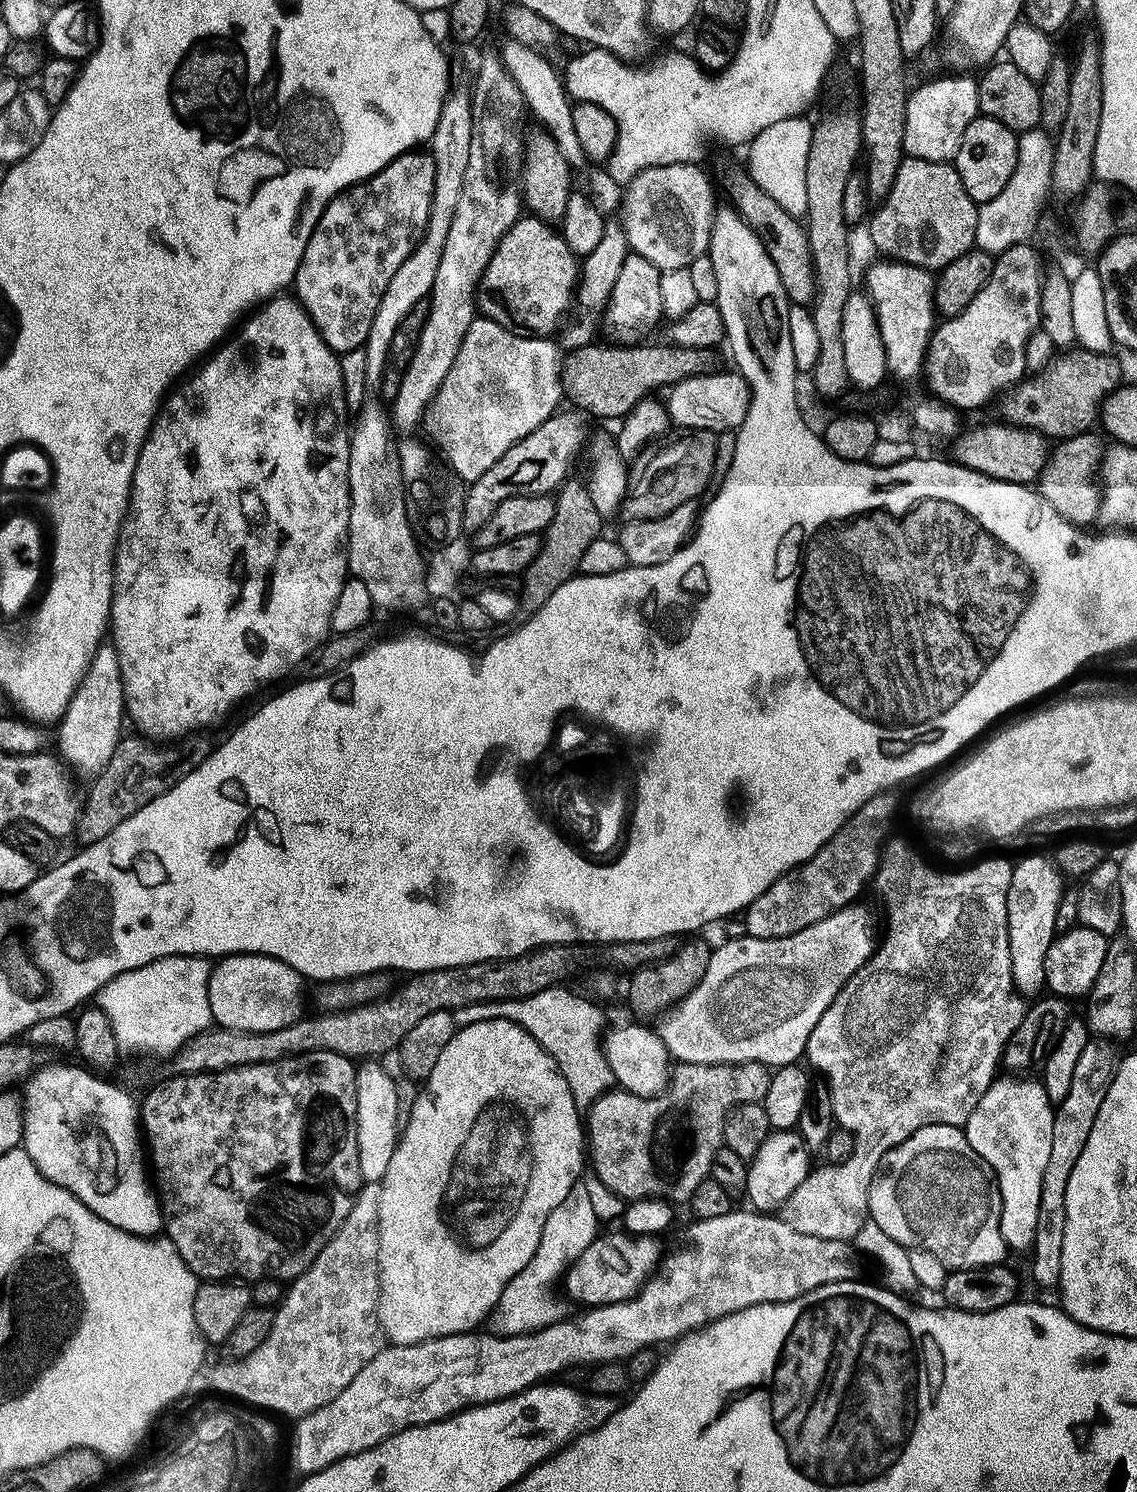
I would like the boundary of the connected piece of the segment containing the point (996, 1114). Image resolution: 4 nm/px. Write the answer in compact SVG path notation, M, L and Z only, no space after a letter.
M1004 1074L992 1081L992 1085L978 1098L978 1106L962 1125L970 1146L992 1167L996 1185L1000 1187L1002 1210L1000 1229L1009 1249L1027 1249L1034 1239L1038 1222L1038 1206L1042 1198L1042 1174L1046 1174L1046 1162L1050 1162L1050 1146L1054 1146L1053 1097L1048 1095L1039 1079L1015 1080L1012 1074Z

